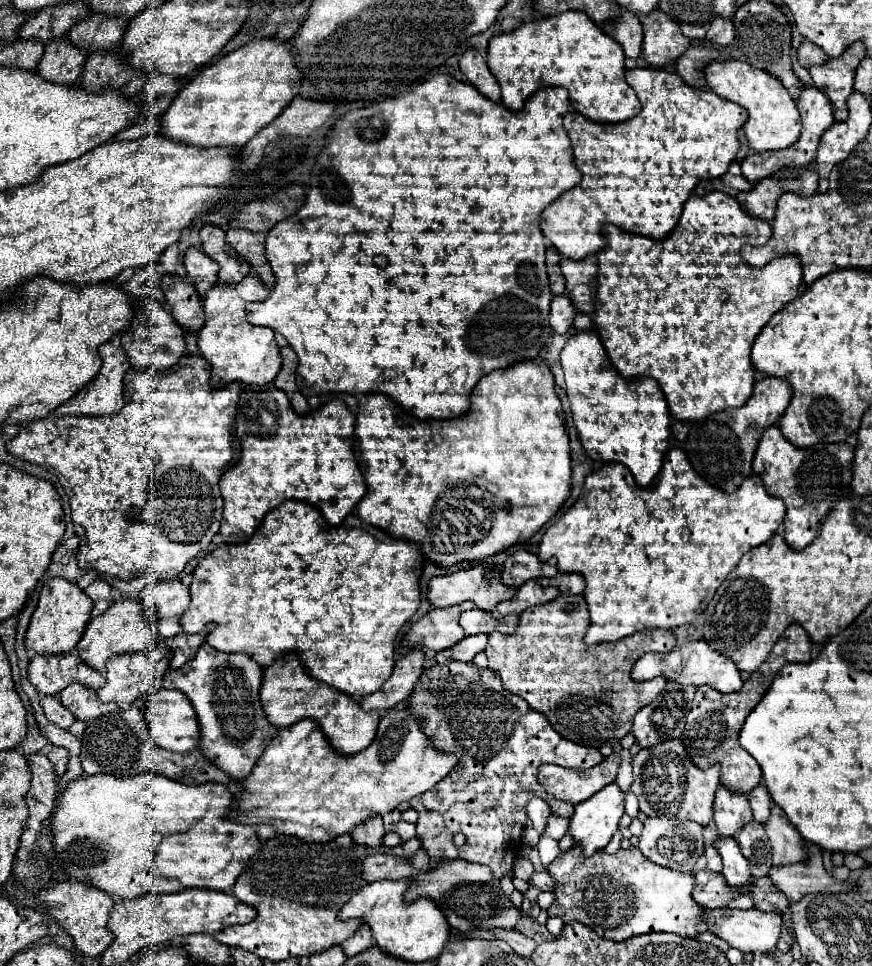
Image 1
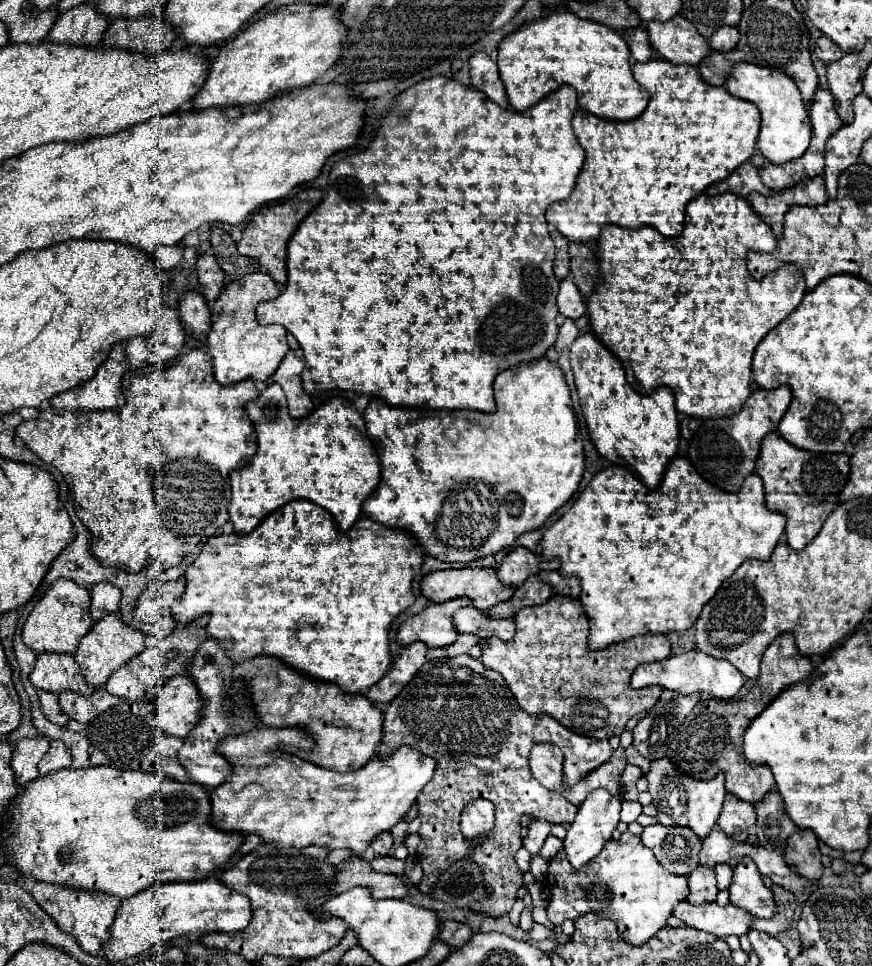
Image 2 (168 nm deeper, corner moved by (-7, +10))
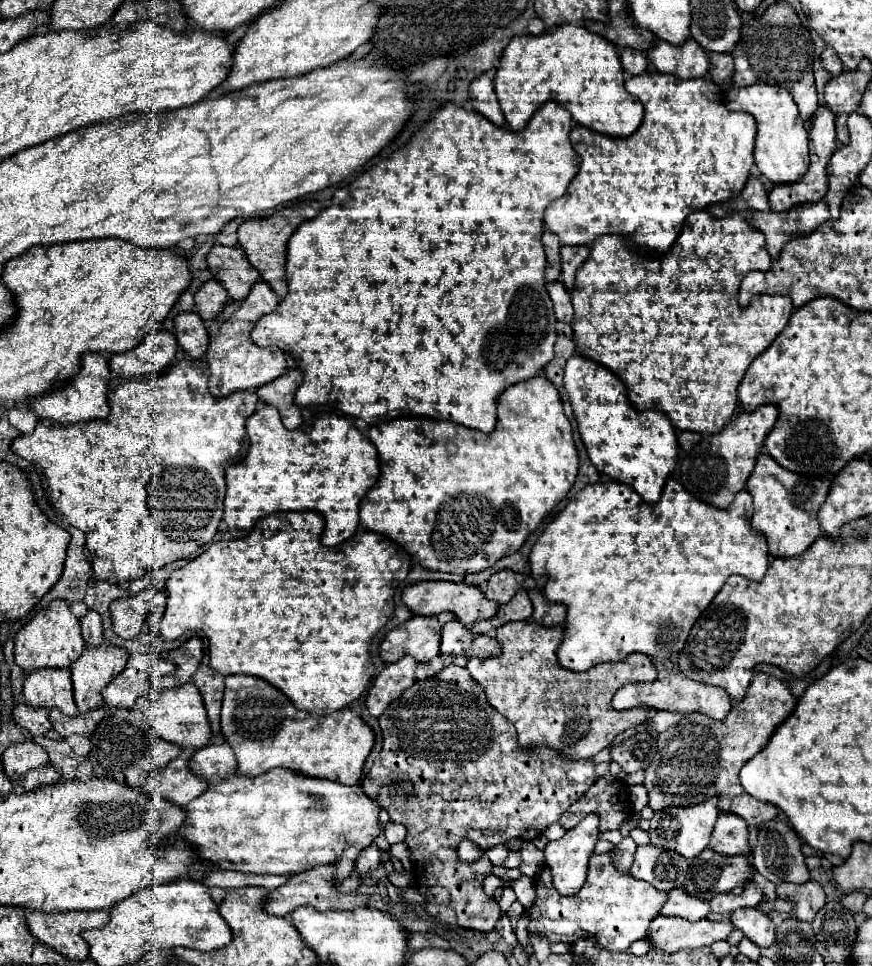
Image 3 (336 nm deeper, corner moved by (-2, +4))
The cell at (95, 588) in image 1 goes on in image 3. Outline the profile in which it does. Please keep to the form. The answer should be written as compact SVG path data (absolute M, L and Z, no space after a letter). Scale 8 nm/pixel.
M89 611L81 619L81 635L87 643L87 647L99 647L103 645L103 627L101 627L101 615L95 611Z

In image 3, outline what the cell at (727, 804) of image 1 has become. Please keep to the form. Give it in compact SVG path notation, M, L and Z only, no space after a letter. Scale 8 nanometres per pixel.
M719 813L719 819L715 823L715 829L713 829L713 835L711 835L711 843L709 843L709 849L717 851L719 855L727 855L727 857L733 857L733 855L745 855L749 859L749 863L753 865L751 861L751 849L749 849L749 839L747 839L747 823L743 819L739 819L737 815L729 815L729 813Z

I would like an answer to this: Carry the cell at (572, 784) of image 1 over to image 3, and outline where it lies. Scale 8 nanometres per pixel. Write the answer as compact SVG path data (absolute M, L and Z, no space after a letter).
M611 775L597 779L593 787L559 819L559 825L569 831L589 813L599 817L603 831L621 829L631 817L627 787L623 787L623 783Z

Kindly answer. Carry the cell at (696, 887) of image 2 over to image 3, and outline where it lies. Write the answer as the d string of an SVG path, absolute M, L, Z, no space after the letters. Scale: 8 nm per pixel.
M673 889L667 893L667 901L659 911L661 915L677 915L689 921L701 921L709 913L709 903L687 895L683 889Z

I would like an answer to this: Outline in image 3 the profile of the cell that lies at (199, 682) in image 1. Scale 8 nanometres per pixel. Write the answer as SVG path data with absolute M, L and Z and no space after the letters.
M183 753L181 757L173 759L161 773L151 773L139 791L147 795L159 793L173 805L185 807L191 799L199 797L205 791L205 787L207 783L203 779L197 779L193 773L189 773L187 757Z

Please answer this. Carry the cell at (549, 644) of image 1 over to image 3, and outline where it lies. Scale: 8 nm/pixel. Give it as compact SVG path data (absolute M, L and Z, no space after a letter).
M535 621L505 623L495 633L501 655L491 659L473 657L467 663L471 677L483 687L489 705L493 705L517 729L517 743L523 751L535 747L553 747L565 759L591 759L613 739L633 725L641 725L649 709L613 711L611 699L617 689L629 683L651 683L657 669L651 659L635 653L617 663L601 663L583 673L565 671L557 663L557 647L563 639L563 627L543 627Z

